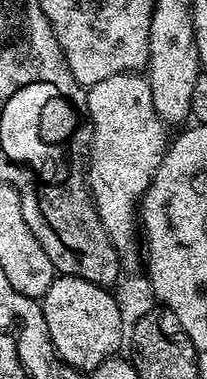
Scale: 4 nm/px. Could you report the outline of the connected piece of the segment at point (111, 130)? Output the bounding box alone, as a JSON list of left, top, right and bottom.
[85,72,169,266]

